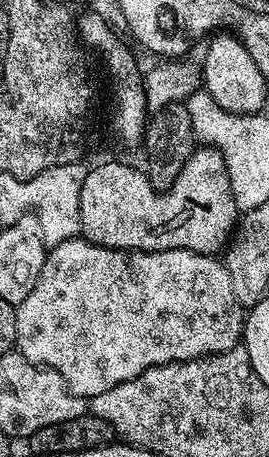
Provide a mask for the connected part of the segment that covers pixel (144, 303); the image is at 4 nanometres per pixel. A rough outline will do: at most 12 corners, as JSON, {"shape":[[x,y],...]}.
{"shape":[[47,251],[16,345],[91,397],[239,347],[221,259]]}

